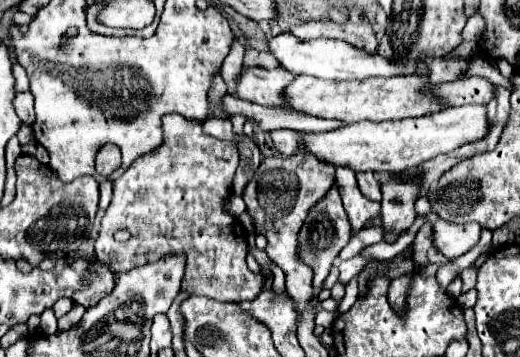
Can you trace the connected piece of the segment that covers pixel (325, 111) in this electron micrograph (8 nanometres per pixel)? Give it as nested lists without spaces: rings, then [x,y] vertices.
[[[297,76],[289,90],[285,92],[285,100],[299,112],[319,118],[341,120],[345,124],[355,124],[361,120],[385,122],[385,120],[401,120],[409,116],[425,116],[443,110],[445,106],[429,92],[425,78],[367,78],[353,82],[329,82],[317,80],[313,76]]]

